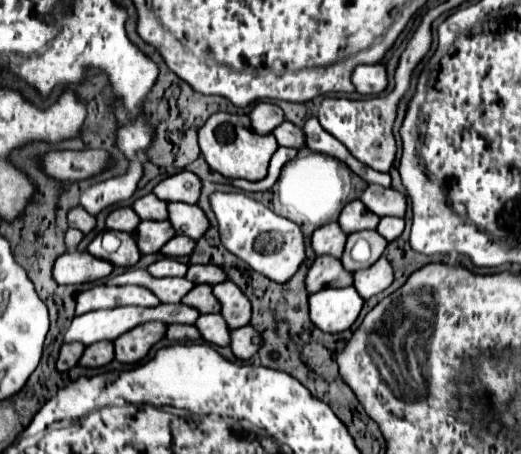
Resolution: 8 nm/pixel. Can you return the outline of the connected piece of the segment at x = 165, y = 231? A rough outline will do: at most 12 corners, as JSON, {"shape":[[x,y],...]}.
{"shape":[[142,220],[134,232],[142,254],[156,254],[176,236],[168,220]]}

